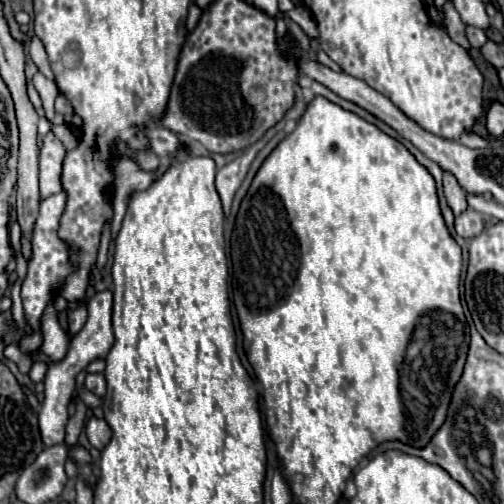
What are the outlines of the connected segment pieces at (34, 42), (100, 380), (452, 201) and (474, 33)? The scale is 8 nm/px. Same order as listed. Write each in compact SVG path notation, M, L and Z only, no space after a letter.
M37 36L31 38L31 44L29 44L29 54L31 54L31 60L37 64L39 72L45 74L49 80L53 80L53 72L51 72L51 66L49 66L49 60L47 60L47 54L45 54L45 48L41 44L41 40Z
M87 374L85 388L95 396L105 396L105 376L103 374Z
M443 172L443 192L445 192L447 204L451 206L455 216L459 216L463 210L467 210L467 192L459 186L457 178L451 172Z
M467 26L467 38L473 48L481 48L487 42L487 34L481 28L473 28L473 26Z

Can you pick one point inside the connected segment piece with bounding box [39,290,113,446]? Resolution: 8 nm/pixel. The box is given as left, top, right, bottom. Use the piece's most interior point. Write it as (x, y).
(94, 341)

